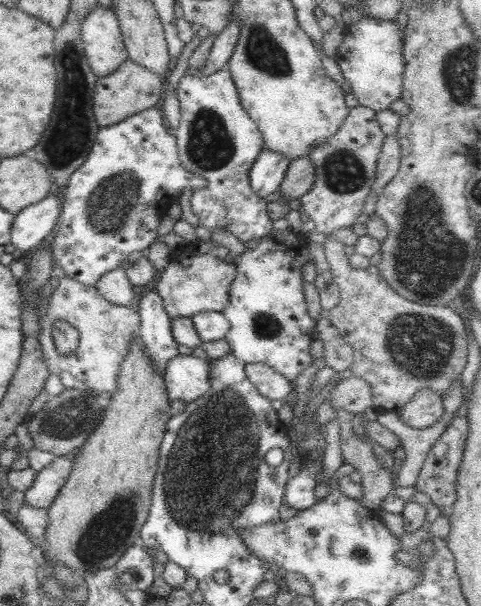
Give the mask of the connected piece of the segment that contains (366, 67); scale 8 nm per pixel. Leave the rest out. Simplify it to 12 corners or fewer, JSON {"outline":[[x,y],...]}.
{"outline":[[398,24],[346,25],[334,55],[359,104],[401,99]]}

